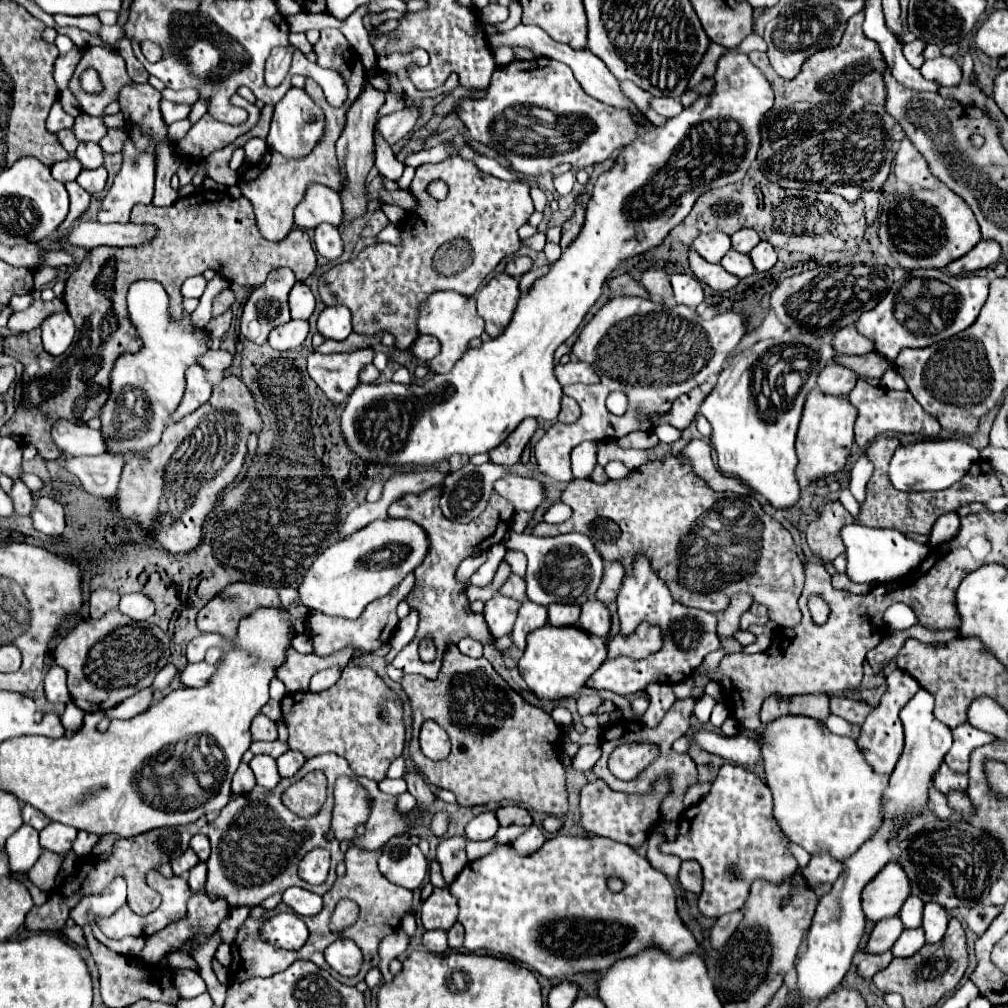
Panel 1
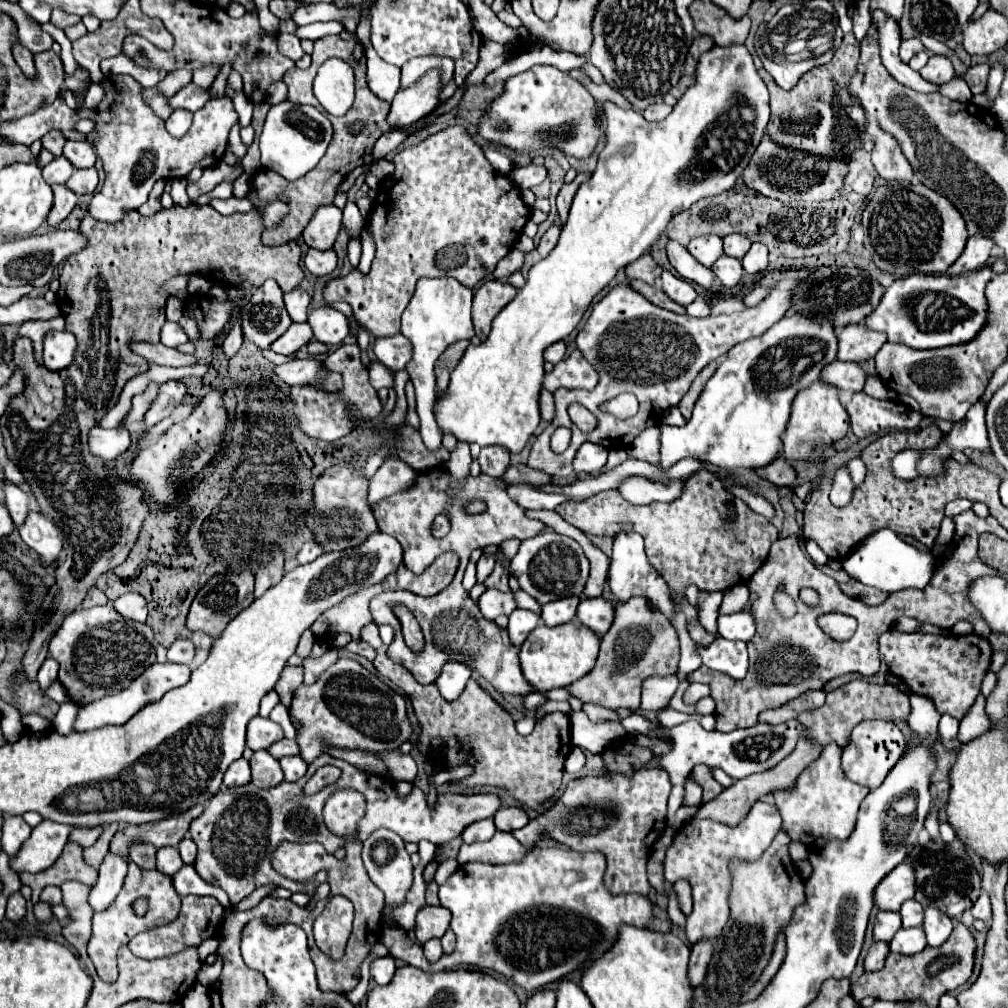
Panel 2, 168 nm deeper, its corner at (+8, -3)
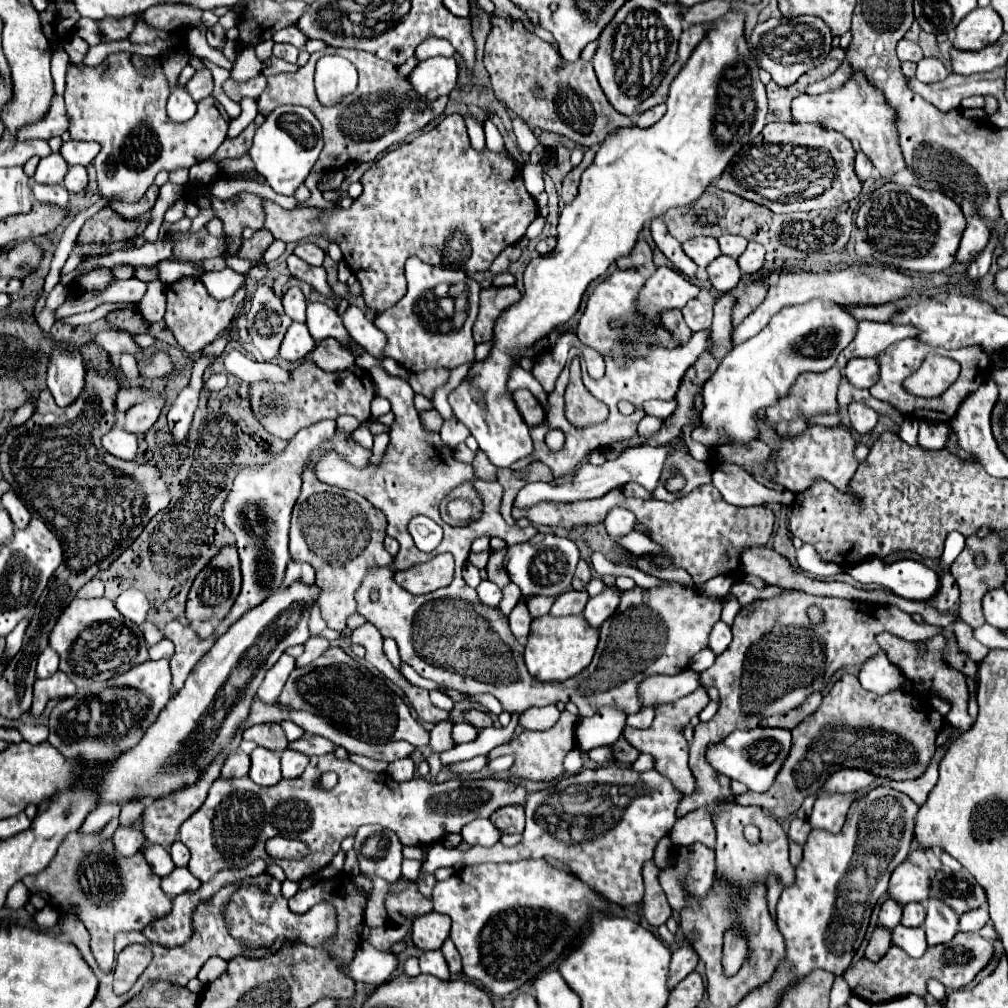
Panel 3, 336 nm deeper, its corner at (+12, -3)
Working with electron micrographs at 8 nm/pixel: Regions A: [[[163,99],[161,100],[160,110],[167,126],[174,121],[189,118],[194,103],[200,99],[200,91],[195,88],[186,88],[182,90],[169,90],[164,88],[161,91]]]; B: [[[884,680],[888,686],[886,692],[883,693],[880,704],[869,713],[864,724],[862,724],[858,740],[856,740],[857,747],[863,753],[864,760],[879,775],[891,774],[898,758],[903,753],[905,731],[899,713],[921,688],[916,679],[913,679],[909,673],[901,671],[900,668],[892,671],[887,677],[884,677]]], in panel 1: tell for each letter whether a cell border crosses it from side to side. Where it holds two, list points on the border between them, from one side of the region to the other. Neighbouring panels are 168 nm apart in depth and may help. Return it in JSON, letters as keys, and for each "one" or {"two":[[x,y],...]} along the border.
{"A":{"two":[[163,98],[174,102],[186,102],[192,106]]},"B":"one"}

